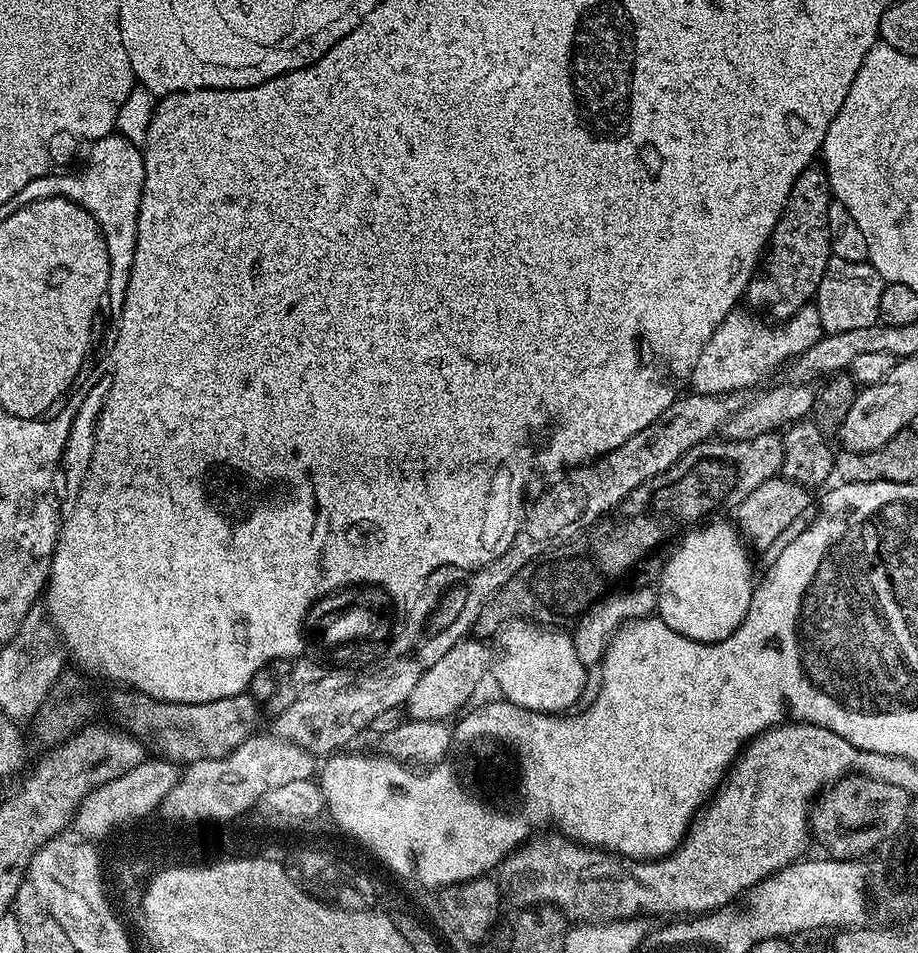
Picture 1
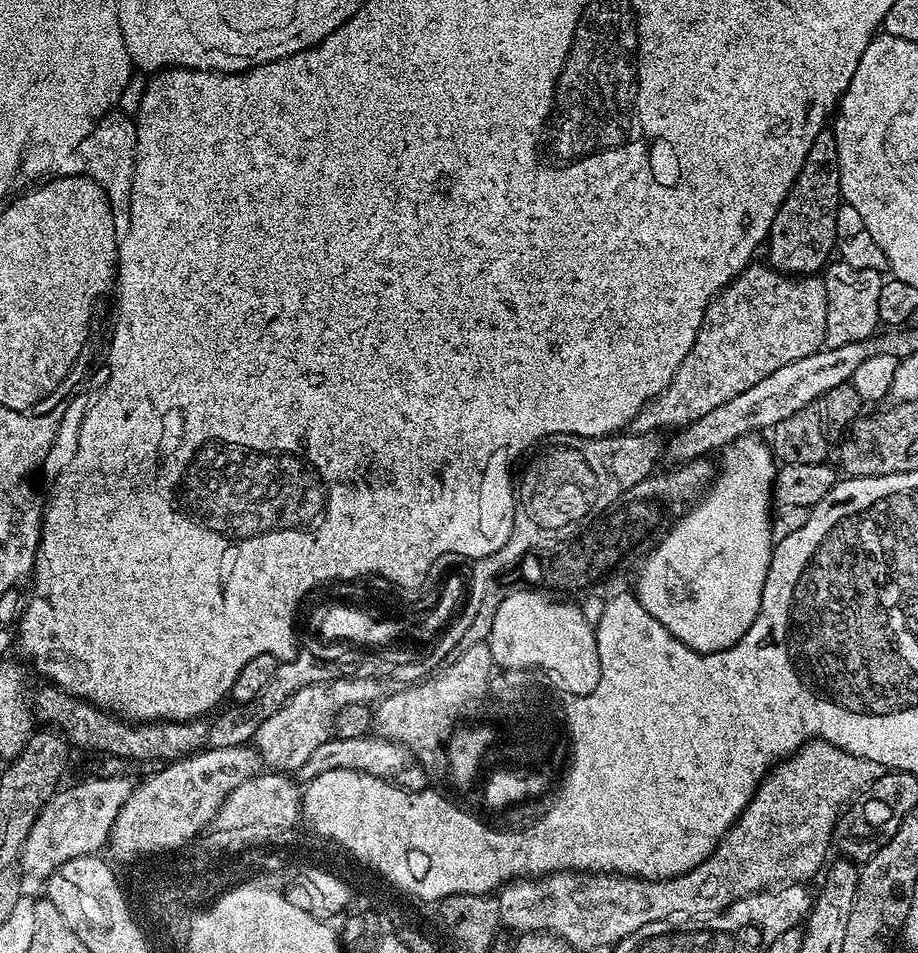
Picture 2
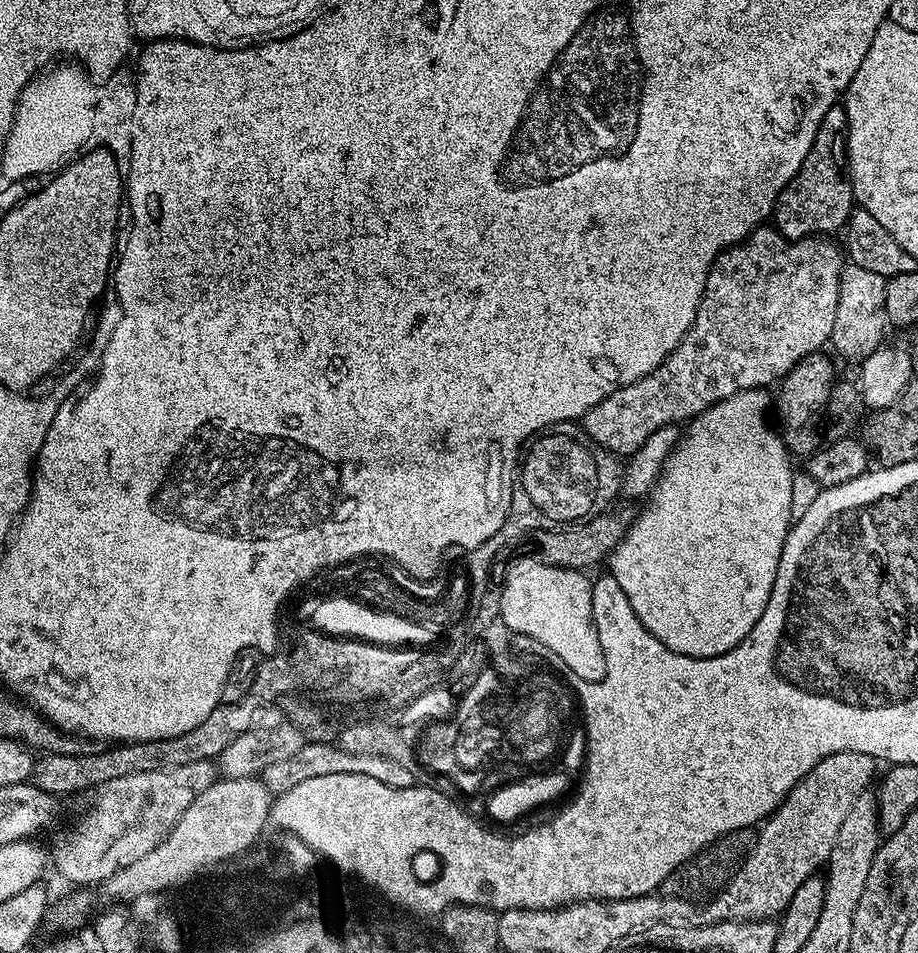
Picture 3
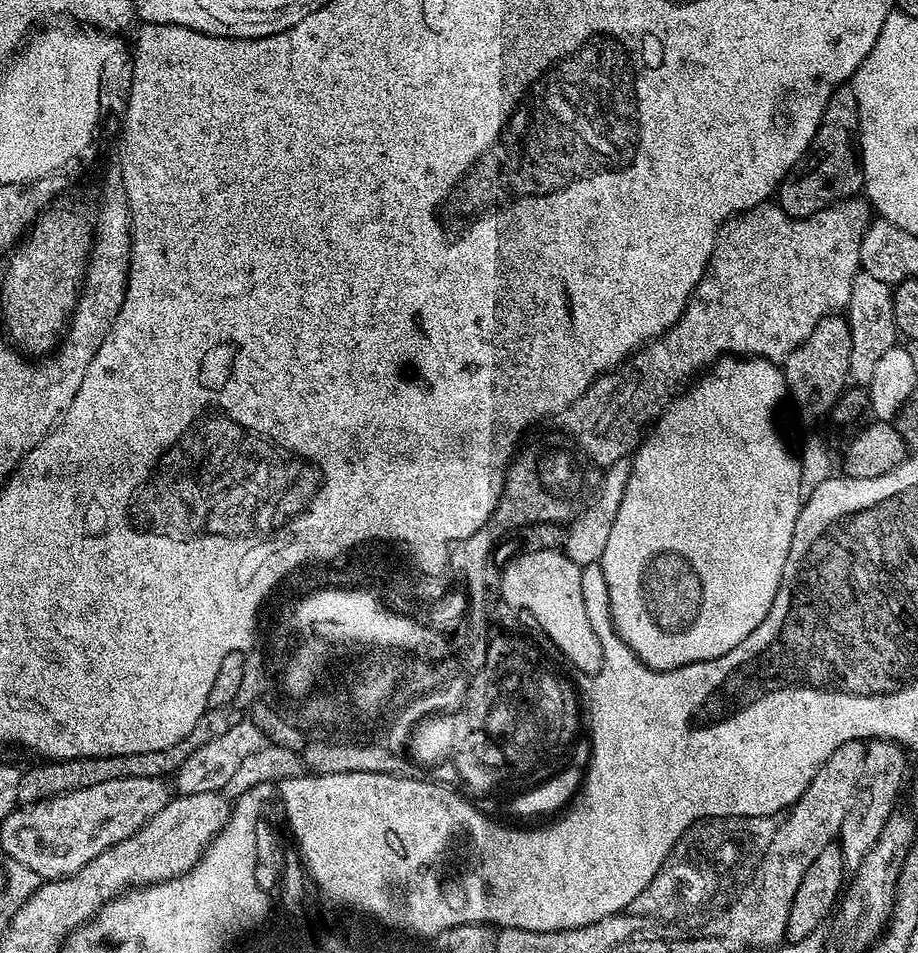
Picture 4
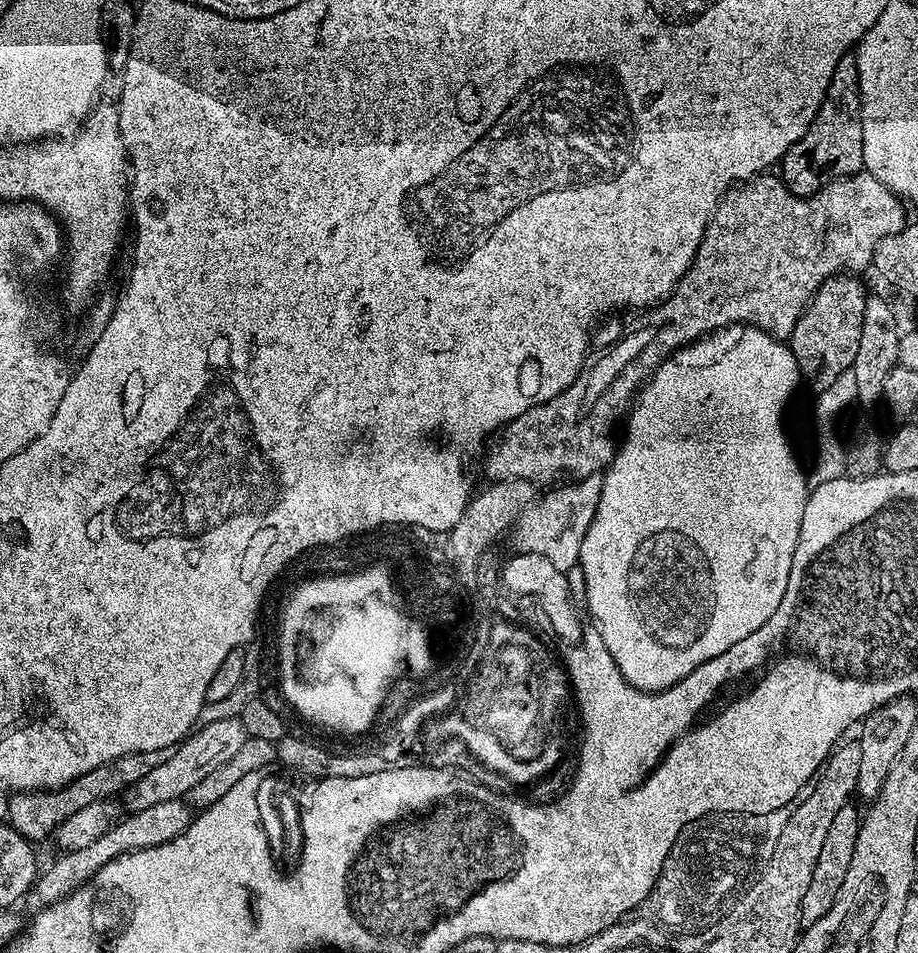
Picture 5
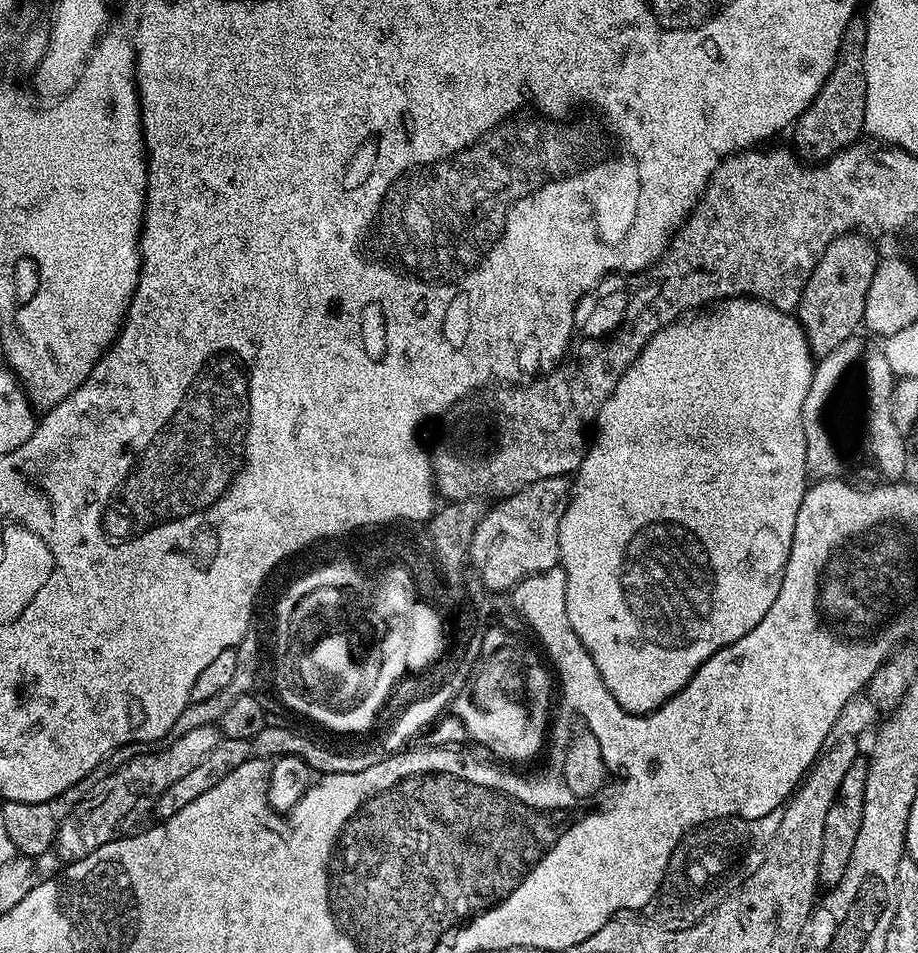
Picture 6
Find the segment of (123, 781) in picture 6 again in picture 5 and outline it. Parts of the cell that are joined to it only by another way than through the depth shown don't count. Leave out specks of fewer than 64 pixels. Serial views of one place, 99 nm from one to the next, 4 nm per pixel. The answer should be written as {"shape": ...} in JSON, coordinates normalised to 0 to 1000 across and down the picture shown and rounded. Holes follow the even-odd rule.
{"shape":[[[242,753],[242,758],[215,763],[208,771],[197,776],[195,782],[187,786],[185,795],[181,795],[176,804],[168,804],[168,808],[151,814],[142,824],[137,831],[138,851],[146,853],[150,850],[160,850],[162,846],[172,846],[172,842],[185,842],[204,836],[205,831],[216,821],[220,821],[220,816],[224,816],[224,812],[233,812],[237,804],[251,800],[251,795],[255,795],[255,791],[264,787],[264,779],[267,774],[266,762],[260,754]]]}

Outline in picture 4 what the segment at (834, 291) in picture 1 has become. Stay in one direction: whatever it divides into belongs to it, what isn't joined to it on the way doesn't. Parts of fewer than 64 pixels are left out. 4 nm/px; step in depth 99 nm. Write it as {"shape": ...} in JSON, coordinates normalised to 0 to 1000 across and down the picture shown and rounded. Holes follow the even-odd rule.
{"shape":[[[936,284],[926,300],[926,313],[922,324],[922,335],[926,342],[926,388],[927,402],[932,405],[946,405],[951,396],[955,381],[961,371],[978,361],[974,317],[972,316],[973,299],[952,292],[952,288]]]}

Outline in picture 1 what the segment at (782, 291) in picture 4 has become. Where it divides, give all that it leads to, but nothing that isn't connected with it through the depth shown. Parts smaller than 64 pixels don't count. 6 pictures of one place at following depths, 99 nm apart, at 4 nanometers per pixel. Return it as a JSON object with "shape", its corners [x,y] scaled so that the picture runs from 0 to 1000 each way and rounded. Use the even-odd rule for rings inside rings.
{"shape":[[[888,318],[875,319],[859,336],[846,339],[845,344],[836,344],[822,336],[822,331],[814,326],[798,325],[793,333],[773,350],[765,371],[754,389],[753,406],[764,416],[792,416],[809,412],[809,407],[819,407],[828,403],[844,386],[853,387],[867,377],[893,354],[899,352],[895,334]],[[819,331],[819,332],[814,332]]]}

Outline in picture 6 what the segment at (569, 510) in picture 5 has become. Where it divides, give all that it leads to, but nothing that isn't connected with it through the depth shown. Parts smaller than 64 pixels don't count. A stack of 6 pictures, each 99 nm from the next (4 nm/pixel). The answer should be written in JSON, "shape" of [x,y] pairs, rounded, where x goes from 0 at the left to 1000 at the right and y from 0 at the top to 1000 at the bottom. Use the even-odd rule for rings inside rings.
{"shape":[[[605,499],[574,508],[528,536],[525,548],[521,548],[515,583],[527,599],[527,609],[539,616],[542,623],[552,622],[584,600],[597,600],[609,593],[608,556],[620,524],[620,501]]]}

